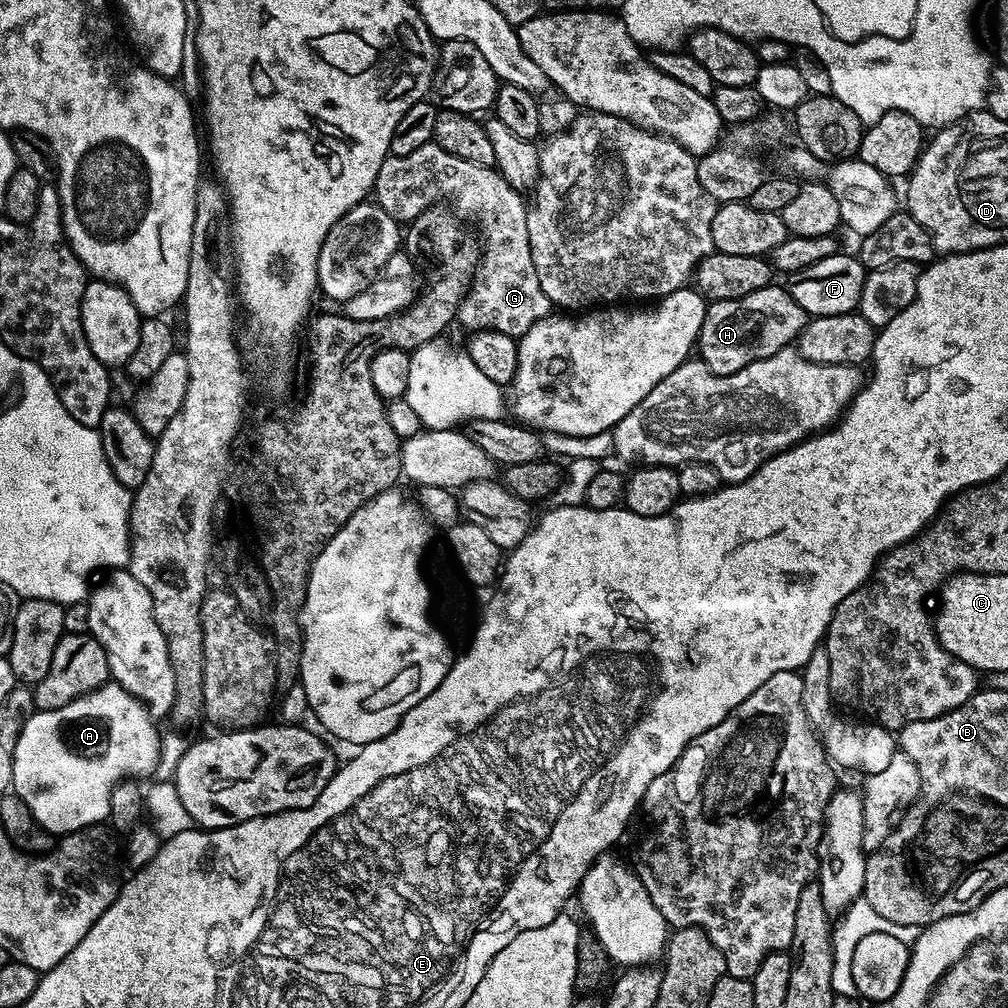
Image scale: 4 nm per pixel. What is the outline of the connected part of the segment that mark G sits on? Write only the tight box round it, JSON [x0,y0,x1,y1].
[374,142,554,338]

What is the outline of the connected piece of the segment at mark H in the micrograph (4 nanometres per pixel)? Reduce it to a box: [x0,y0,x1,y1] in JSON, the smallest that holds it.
[698,287,810,376]

